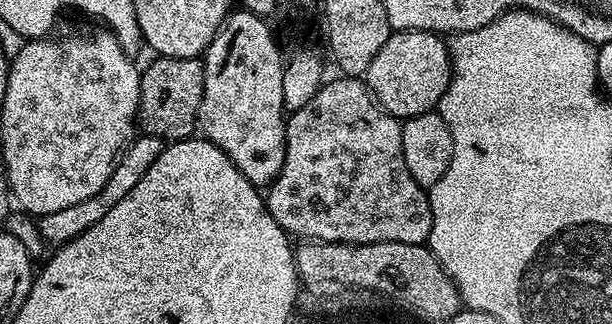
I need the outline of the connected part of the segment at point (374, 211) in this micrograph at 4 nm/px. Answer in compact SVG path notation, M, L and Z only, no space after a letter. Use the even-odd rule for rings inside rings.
M337 76L334 82L326 81L318 86L315 96L303 104L303 108L292 111L285 119L285 159L279 176L267 187L267 205L271 216L285 229L285 233L297 240L316 240L318 242L342 242L348 246L363 244L379 244L380 242L398 242L399 244L426 245L433 227L431 204L426 187L415 184L411 180L411 172L407 172L407 164L403 160L403 136L401 122L392 118L378 104L368 85L357 76Z

